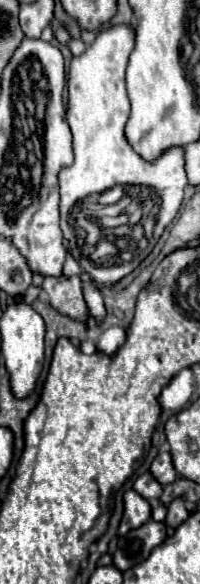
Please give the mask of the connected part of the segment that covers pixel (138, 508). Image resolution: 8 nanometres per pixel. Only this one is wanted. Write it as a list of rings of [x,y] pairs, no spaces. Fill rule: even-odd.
[[[129,489],[123,495],[123,519],[121,519],[121,527],[119,527],[119,535],[125,535],[129,529],[135,529],[139,525],[143,525],[143,521],[151,519],[151,507],[149,501],[143,499],[137,491]]]

